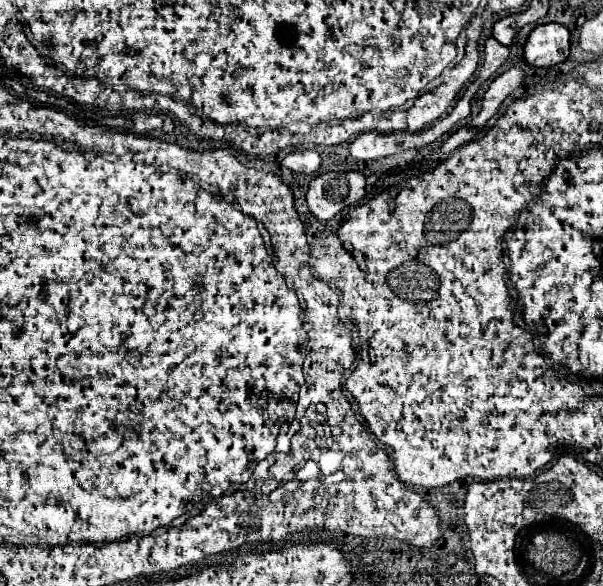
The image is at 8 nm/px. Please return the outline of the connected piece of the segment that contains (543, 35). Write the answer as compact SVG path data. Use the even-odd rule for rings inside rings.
M561 24L537 26L523 46L525 62L535 68L559 64L567 56L569 56L569 30Z

